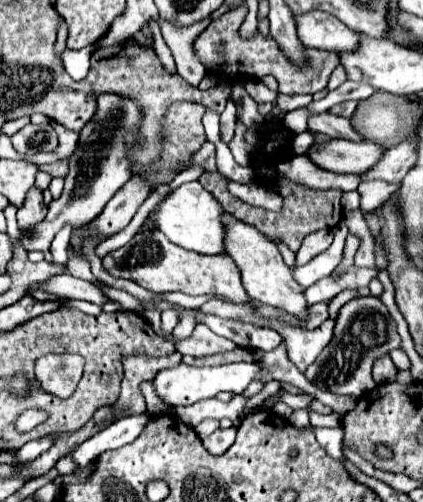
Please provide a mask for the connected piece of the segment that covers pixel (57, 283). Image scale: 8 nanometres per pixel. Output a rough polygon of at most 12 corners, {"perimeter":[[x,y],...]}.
{"perimeter":[[69,272],[33,284],[27,292],[47,292],[103,306],[111,298],[99,284]]}

